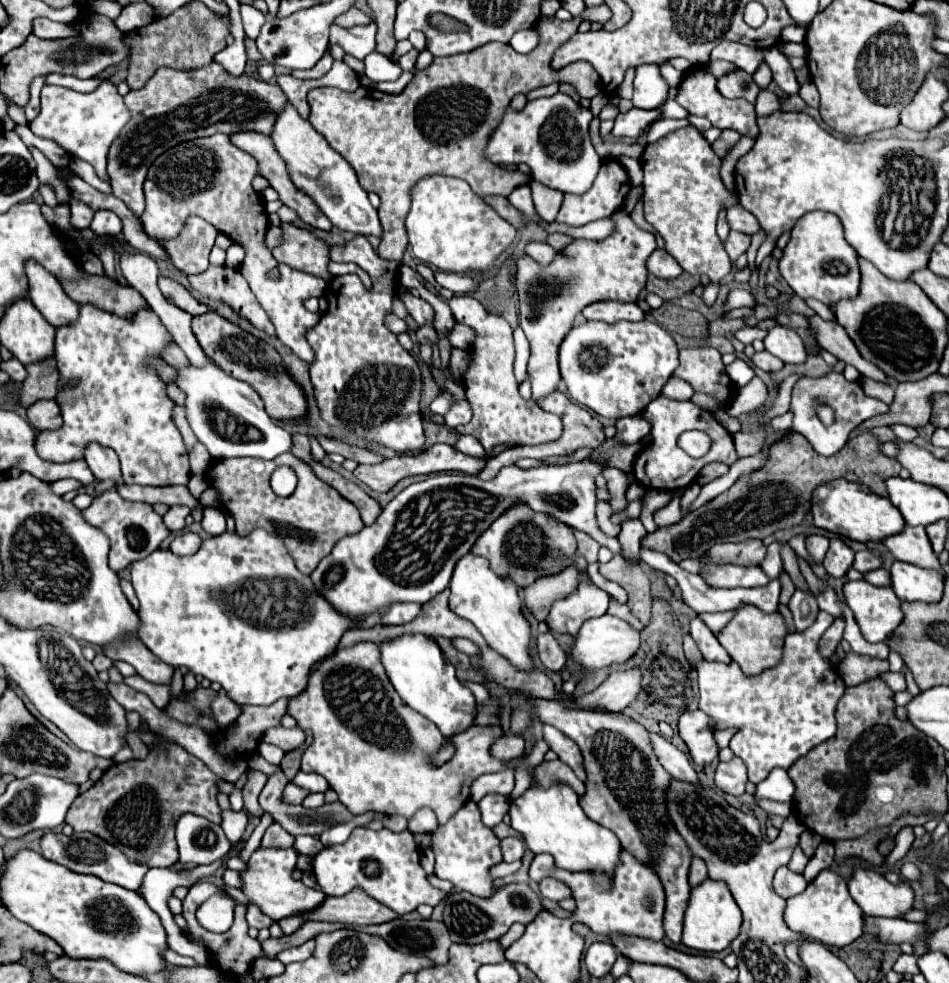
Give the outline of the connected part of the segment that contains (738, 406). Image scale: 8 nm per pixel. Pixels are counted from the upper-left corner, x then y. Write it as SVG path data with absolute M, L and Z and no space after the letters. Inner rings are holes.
M753 377L745 387L737 391L735 401L731 401L731 407L727 407L727 413L733 417L739 417L751 411L751 407L757 407L757 403L765 403L767 395L769 395L767 385L759 377Z

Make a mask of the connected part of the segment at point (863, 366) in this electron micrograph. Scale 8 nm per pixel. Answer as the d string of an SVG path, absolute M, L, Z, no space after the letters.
M813 315L807 321L809 321L809 327L815 331L815 339L817 339L817 345L821 349L829 351L839 361L853 365L863 377L869 377L869 379L875 379L875 381L885 381L887 379L883 375L883 371L879 371L879 367L875 367L873 363L867 363L859 355L857 347L853 345L853 341L849 339L849 335L845 333L845 329L839 323L823 321L819 315Z

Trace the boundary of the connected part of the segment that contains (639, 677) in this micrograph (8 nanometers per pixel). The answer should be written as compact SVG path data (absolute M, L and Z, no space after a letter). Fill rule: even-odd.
M639 665L631 669L619 669L611 671L607 679L589 695L579 697L577 703L583 709L593 707L605 707L609 711L623 711L629 703L633 703L641 691L643 681L643 669Z

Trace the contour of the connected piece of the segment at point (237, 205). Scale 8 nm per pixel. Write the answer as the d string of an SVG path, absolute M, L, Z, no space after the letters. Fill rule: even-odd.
M217 133L217 135L211 135L211 137L203 137L203 139L195 139L195 141L185 141L185 143L181 143L181 145L177 145L177 147L171 147L169 151L165 151L163 155L159 155L157 159L155 159L155 163L149 167L149 173L147 173L147 179L145 179L145 199L147 199L147 207L145 207L145 211L143 211L143 215L141 215L141 221L143 221L143 227L145 227L145 231L147 231L147 235L149 237L153 237L153 239L159 239L159 241L169 241L169 239L175 239L179 233L181 233L181 229L185 227L185 223L187 223L187 219L189 217L193 217L193 215L197 215L197 217L201 217L201 219L205 219L205 221L209 221L211 225L215 225L215 229L217 231L221 231L221 233L225 233L225 235L229 235L235 243L239 243L243 249L245 249L245 259L243 259L243 263L241 263L241 273L243 273L243 277L247 279L247 283L249 283L249 287L251 287L251 291L255 293L255 297L257 297L257 301L261 303L261 307L265 309L265 313L269 315L269 319L273 321L273 325L275 325L275 331L277 331L277 337L297 355L297 357L301 357L303 361L307 361L307 363L311 363L311 359L313 359L313 351L311 351L311 347L309 347L309 343L307 343L307 339L305 339L305 333L307 333L307 329L309 327L313 327L317 321L319 321L319 315L315 315L315 313L311 313L311 311L307 311L305 309L305 305L303 305L303 301L305 299L309 299L309 297L321 297L323 295L323 291L325 291L325 287L327 287L327 283L323 281L323 279L319 279L319 277L313 277L313 275L309 275L309 273L303 273L303 271L295 271L295 269L291 269L291 267L277 267L277 263L275 263L275 259L273 259L273 255L271 255L271 251L267 249L267 245L265 245L265 233L267 233L267 229L269 229L269 219L267 219L267 211L265 211L265 203L261 201L261 195L253 189L253 185L251 185L251 181L253 181L253 177L257 175L257 171L259 171L259 165L257 165L257 161L253 159L253 155L249 155L247 151L241 151L239 147L235 147L233 143L231 143L231 139L227 137L227 135L223 135L223 133ZM277 267L277 271L279 271L279 277L277 279L273 279L273 277L269 277L269 271L271 269L275 269Z

